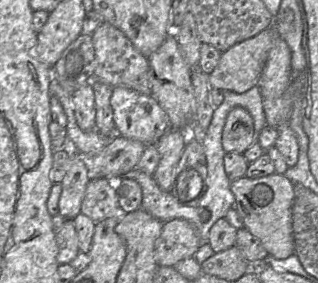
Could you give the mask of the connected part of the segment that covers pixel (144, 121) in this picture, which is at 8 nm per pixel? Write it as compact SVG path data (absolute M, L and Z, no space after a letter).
M114 87L111 105L116 133L125 138L157 144L170 129L167 114L151 95Z

